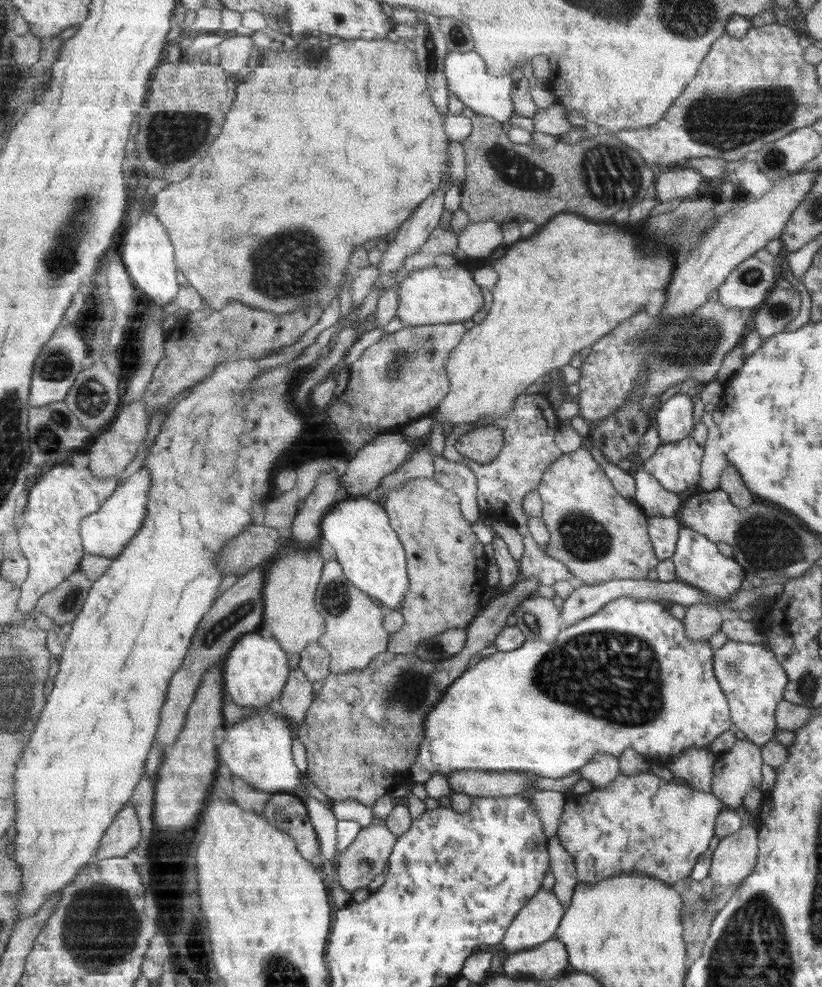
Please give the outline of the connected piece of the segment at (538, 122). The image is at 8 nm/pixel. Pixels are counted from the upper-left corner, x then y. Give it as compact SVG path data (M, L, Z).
M556 101L549 108L539 109L532 118L534 130L551 134L553 136L570 133L579 130L585 138L593 137L584 127L573 126L568 119L569 111L561 102Z

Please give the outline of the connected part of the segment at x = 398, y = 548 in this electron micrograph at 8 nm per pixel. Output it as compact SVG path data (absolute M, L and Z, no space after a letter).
M368 496L342 500L326 514L326 518L322 521L322 538L331 543L337 561L344 568L344 573L358 589L379 600L386 610L402 610L402 603L406 600L411 586L406 548L390 523L386 508L381 503L369 500Z

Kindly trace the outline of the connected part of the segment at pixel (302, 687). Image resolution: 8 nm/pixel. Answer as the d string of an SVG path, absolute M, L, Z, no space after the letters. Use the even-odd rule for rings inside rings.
M297 667L290 672L286 688L281 693L279 704L282 706L282 714L293 726L298 727L305 722L307 711L314 702L314 682Z

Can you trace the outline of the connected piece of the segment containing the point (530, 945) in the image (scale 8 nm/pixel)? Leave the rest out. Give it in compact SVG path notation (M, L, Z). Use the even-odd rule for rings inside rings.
M544 889L538 890L538 895L531 898L526 907L523 908L515 918L511 927L507 930L502 946L506 953L516 953L533 949L540 944L546 943L557 936L559 926L562 924L566 909L562 901L551 890L546 892Z

